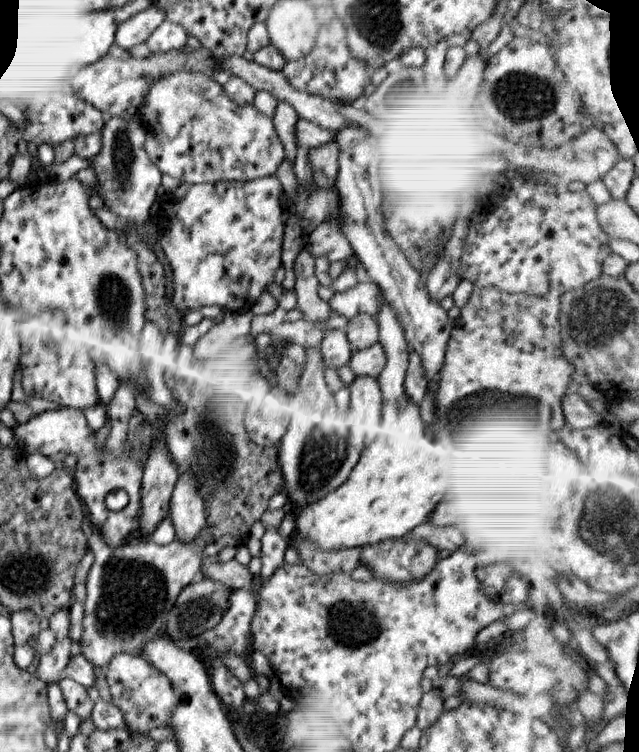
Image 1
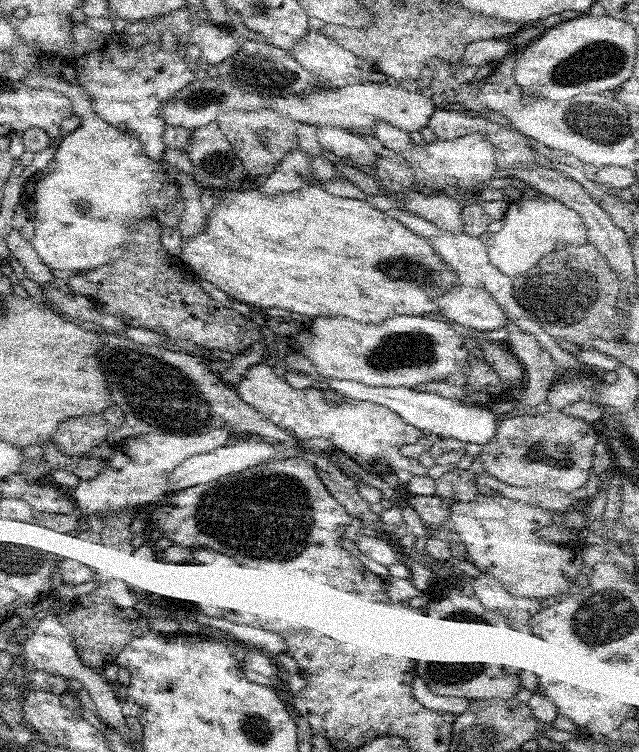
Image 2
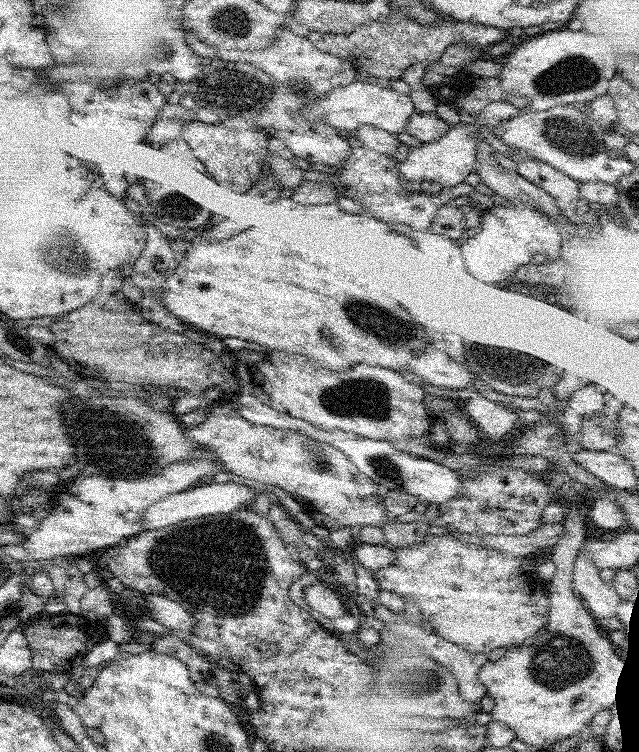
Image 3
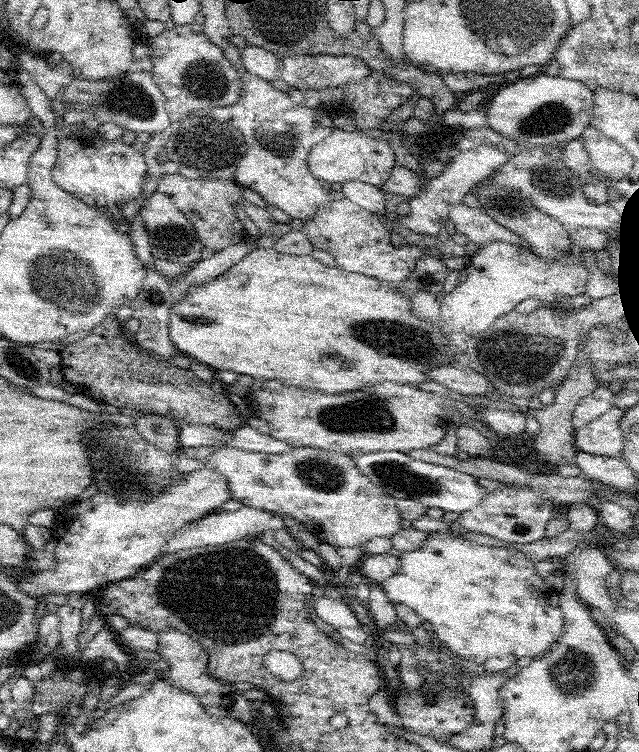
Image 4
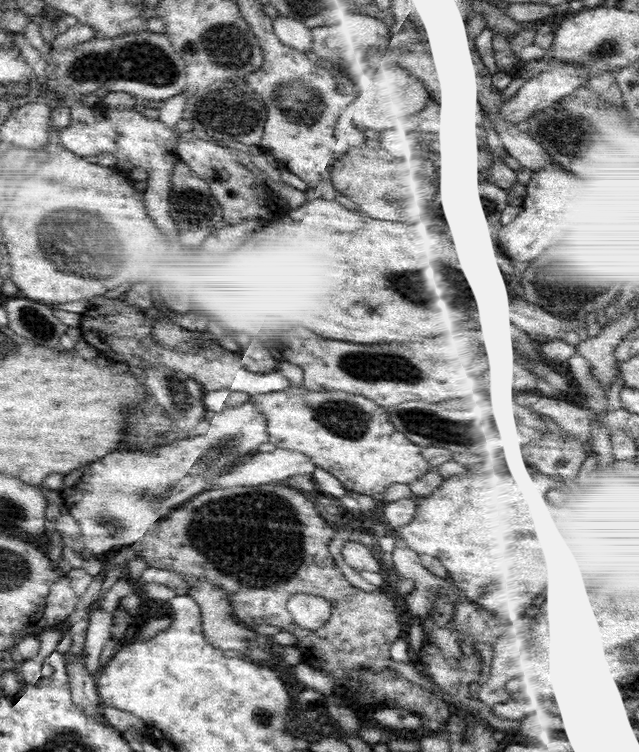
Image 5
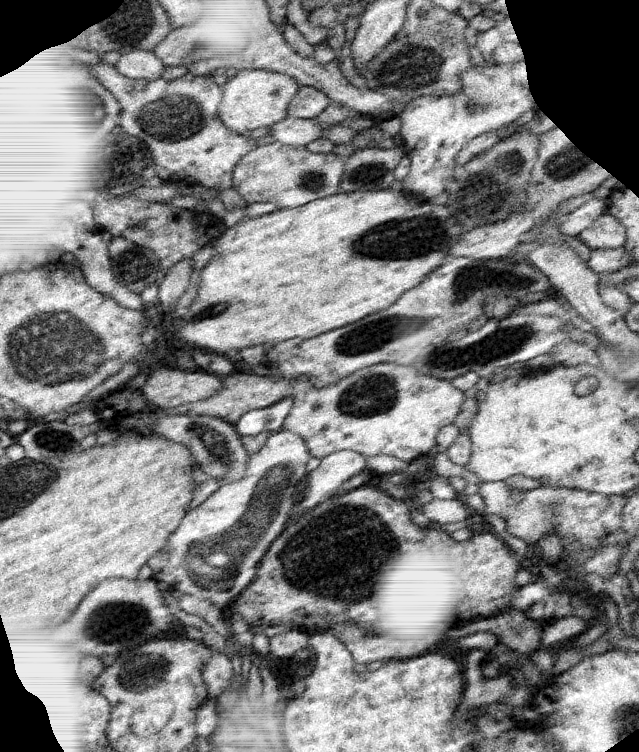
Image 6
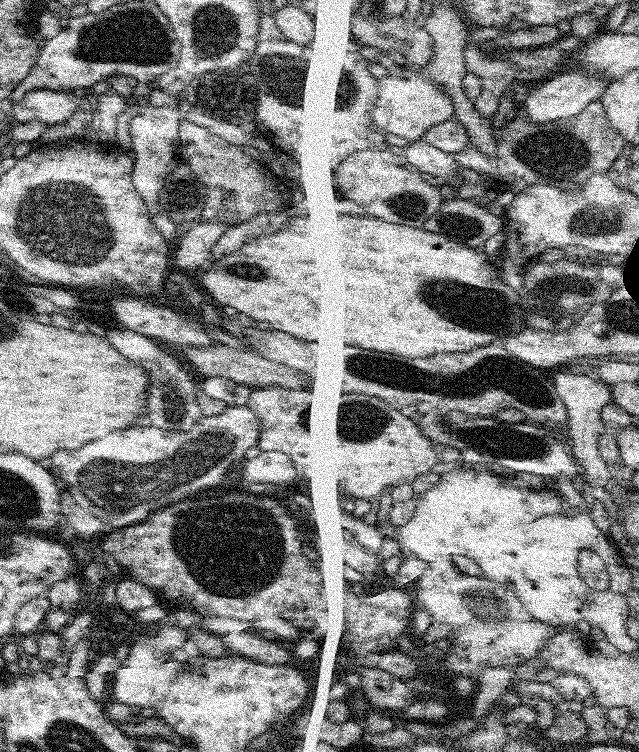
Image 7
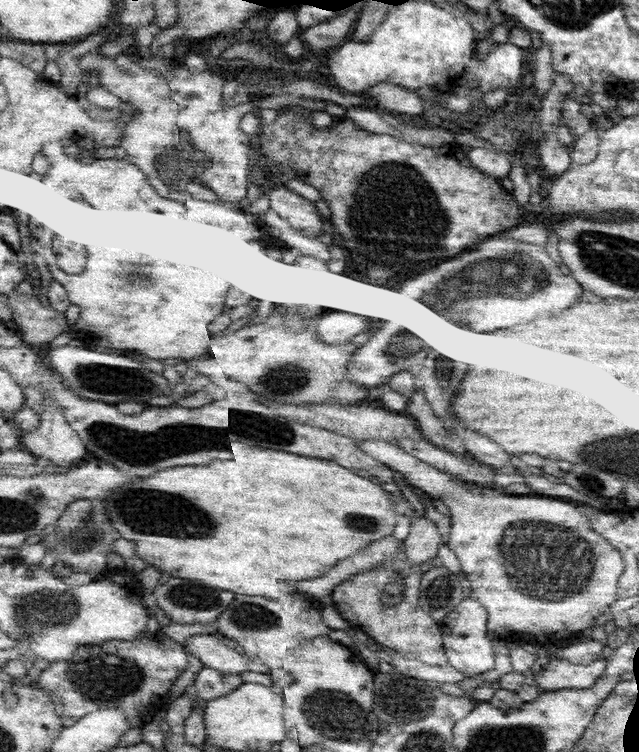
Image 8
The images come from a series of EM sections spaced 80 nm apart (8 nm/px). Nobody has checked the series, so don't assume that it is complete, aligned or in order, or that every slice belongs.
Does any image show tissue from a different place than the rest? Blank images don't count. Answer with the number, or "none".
1

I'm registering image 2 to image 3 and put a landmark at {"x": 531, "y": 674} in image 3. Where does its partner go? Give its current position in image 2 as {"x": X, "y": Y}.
{"x": 577, "y": 629}

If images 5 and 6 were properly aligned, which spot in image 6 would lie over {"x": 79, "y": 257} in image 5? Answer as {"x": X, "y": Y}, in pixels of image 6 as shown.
{"x": 61, "y": 361}

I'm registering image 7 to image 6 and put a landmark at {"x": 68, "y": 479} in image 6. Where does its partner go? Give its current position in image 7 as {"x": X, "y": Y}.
{"x": 13, "y": 343}

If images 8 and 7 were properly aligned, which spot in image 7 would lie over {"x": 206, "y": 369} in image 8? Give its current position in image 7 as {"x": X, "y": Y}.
{"x": 438, "y": 453}

